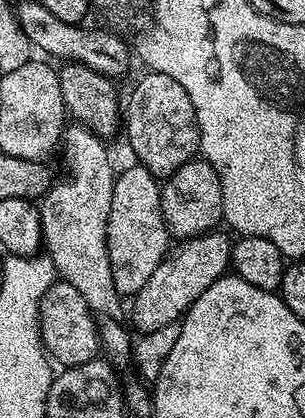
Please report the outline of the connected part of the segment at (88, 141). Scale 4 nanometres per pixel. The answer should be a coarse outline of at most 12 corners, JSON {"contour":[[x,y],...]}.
{"contour":[[73,122],[65,177],[40,197],[58,277],[87,302],[104,359],[130,367],[135,336],[107,254],[115,168]]}

